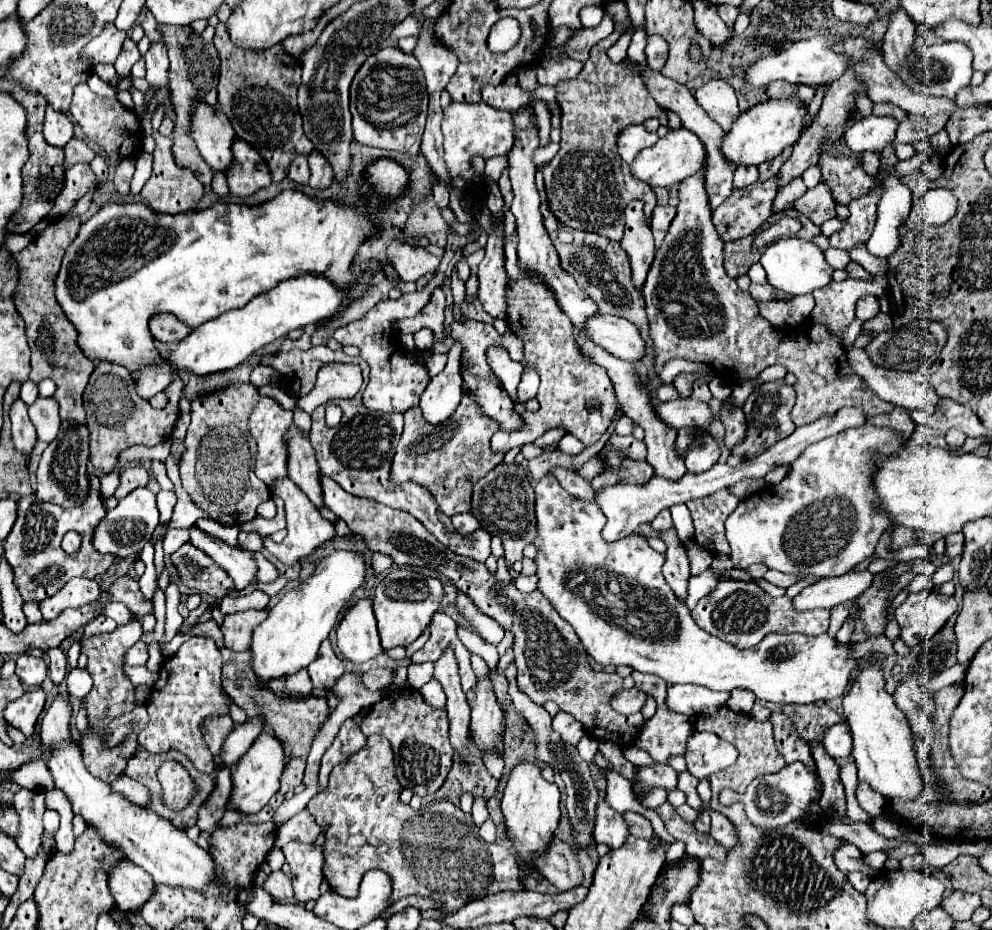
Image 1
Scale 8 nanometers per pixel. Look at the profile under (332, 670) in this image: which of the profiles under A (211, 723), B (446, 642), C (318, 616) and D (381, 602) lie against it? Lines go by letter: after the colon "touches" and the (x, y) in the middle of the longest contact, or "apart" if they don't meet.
A: apart
B: apart
C: touches (317, 653)
D: apart

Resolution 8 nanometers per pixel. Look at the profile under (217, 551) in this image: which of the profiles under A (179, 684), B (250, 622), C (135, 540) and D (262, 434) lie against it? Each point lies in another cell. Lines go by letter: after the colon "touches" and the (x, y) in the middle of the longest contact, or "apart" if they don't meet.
A: apart
B: apart
C: apart
D: apart

